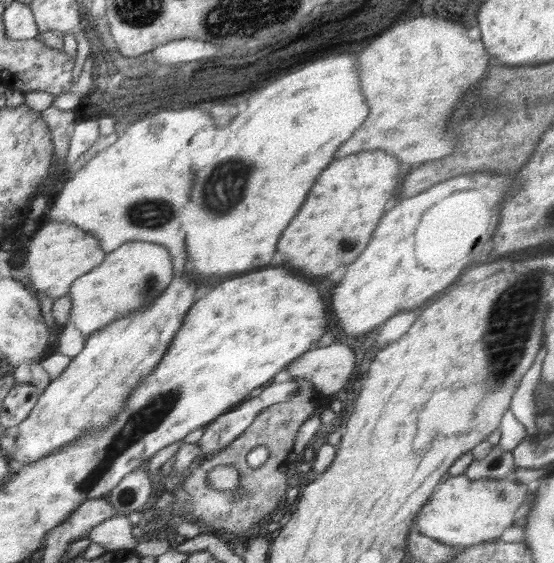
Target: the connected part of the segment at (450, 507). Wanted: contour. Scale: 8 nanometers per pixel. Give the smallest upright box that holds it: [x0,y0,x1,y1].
[416,474,528,547]

